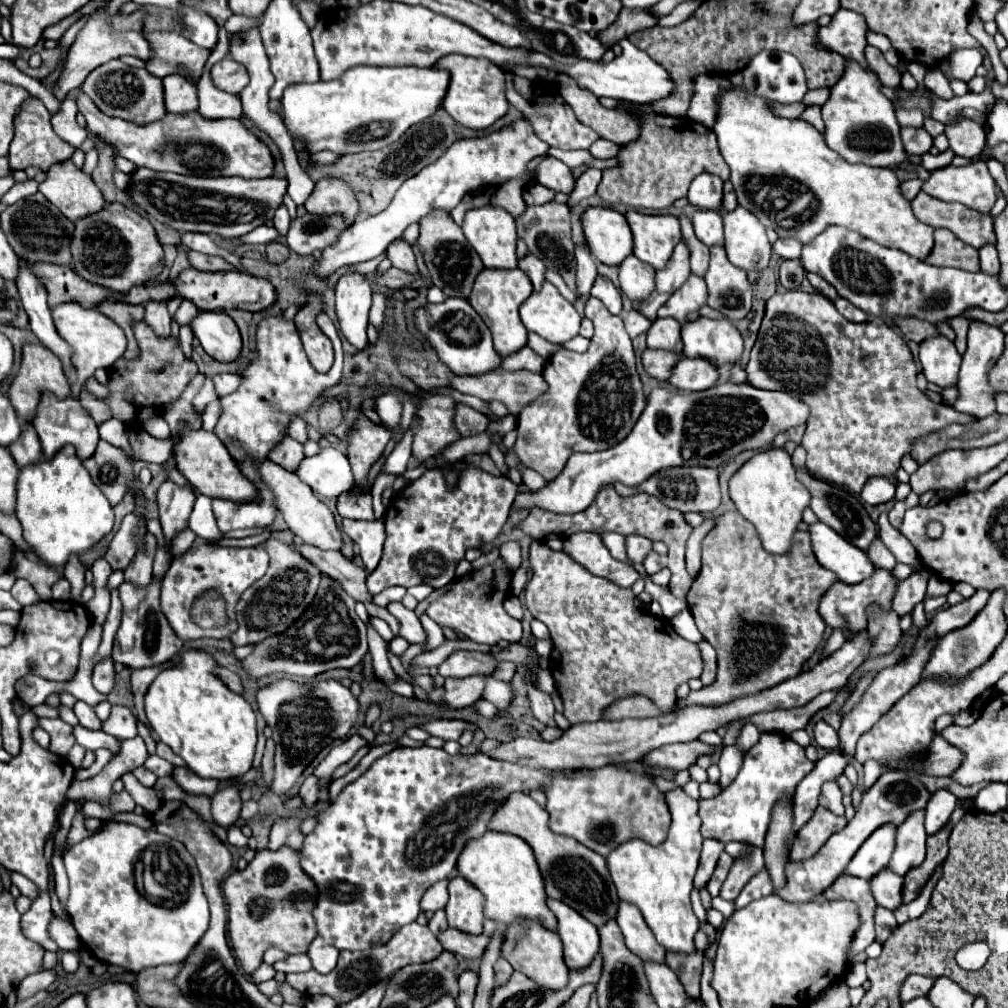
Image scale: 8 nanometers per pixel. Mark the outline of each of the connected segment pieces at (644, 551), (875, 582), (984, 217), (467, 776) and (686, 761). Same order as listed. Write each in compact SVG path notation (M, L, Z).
M628 536L626 540L629 540L629 544L626 548L626 554L628 560L632 564L642 564L644 558L650 554L652 550L652 540L644 538L644 536Z
M876 570L876 574L872 578L868 578L866 582L858 584L858 586L846 586L842 582L834 582L834 586L830 586L822 598L820 598L820 616L824 618L824 622L832 628L844 626L846 636L850 638L852 632L858 632L862 628L868 626L868 618L866 618L866 606L870 602L882 602L882 606L890 606L892 604L892 596L894 596L894 578L888 570Z
M922 192L912 200L912 210L920 222L926 222L934 228L948 228L962 242L974 248L996 242L990 214L970 210L956 202L942 202Z
M394 748L392 752L380 756L358 780L354 780L352 784L348 784L340 796L330 802L320 814L320 822L316 826L316 830L312 834L308 834L304 838L304 846L302 846L302 868L306 870L306 874L310 874L314 878L314 882L318 884L318 904L314 910L314 918L316 918L316 926L318 926L318 934L332 946L336 946L338 950L366 950L378 944L386 944L390 940L390 936L394 934L394 930L398 930L404 924L410 924L416 920L416 914L420 912L420 898L424 894L424 890L442 880L448 878L450 872L456 866L456 860L460 856L460 852L464 850L468 840L480 838L484 834L484 830L488 830L488 822L492 820L494 812L502 806L502 802L514 794L514 792L524 792L524 790L544 790L546 784L550 784L554 780L556 770L548 770L548 768L528 768L528 766L520 766L516 762L508 762L508 760L496 760L490 758L488 754L458 754L458 756L450 756L446 754L442 748Z
M698 740L686 742L686 744L670 744L660 746L656 750L650 750L646 756L642 756L642 762L648 766L668 768L668 770L686 770L696 762L700 754L710 754L714 746L702 744Z

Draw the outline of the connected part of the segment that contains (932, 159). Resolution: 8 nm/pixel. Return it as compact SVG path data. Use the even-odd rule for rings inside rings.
M946 150L946 152L940 152L940 154L930 154L930 152L926 152L926 154L920 156L920 164L922 164L926 170L936 170L938 166L950 164L952 158L954 158L954 152L952 152L952 150Z

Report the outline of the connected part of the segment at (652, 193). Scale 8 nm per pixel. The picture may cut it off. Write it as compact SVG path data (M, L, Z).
M620 102L616 110L628 112L638 120L640 134L636 140L622 144L618 152L618 166L604 168L596 194L604 204L624 204L632 208L668 208L676 198L686 196L686 190L700 170L728 180L728 166L724 164L714 132L688 118L672 118L664 114L642 114L630 108L630 102Z

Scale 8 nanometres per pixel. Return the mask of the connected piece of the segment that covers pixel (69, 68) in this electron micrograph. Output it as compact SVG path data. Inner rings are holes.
M92 14L90 20L86 22L86 26L78 32L76 40L72 42L72 46L68 50L66 66L64 66L62 74L60 74L60 82L58 82L58 90L56 90L56 98L58 100L62 100L68 90L78 88L86 80L86 76L94 68L98 68L100 64L106 64L106 62L110 62L114 58L124 56L124 54L136 56L136 58L140 58L144 62L150 60L150 56L152 56L150 42L144 38L144 34L140 38L140 32L116 32L116 30L110 30L108 22L110 22L110 16L106 16L106 14Z

